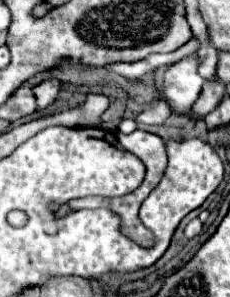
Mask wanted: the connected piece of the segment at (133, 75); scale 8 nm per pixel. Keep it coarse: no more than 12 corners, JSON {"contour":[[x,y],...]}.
{"contour":[[193,37],[167,55],[149,55],[135,63],[111,63],[105,69],[129,81],[141,81],[157,67],[173,65],[199,49]]}

